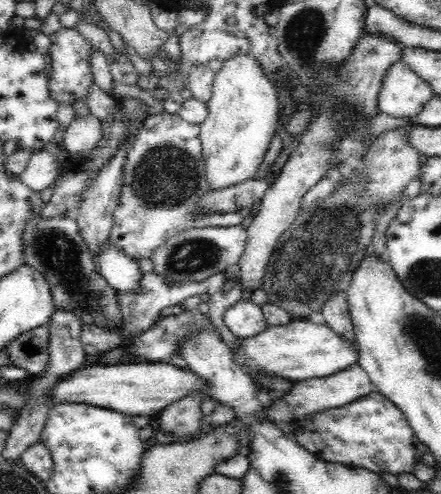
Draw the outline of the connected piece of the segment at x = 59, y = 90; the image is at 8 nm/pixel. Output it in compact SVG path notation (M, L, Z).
M60 29L58 33L51 35L51 47L53 71L48 76L49 95L58 103L74 103L78 99L84 99L88 93L88 87L92 85L92 71L88 65L88 55L92 51L90 43L76 31L76 29Z

